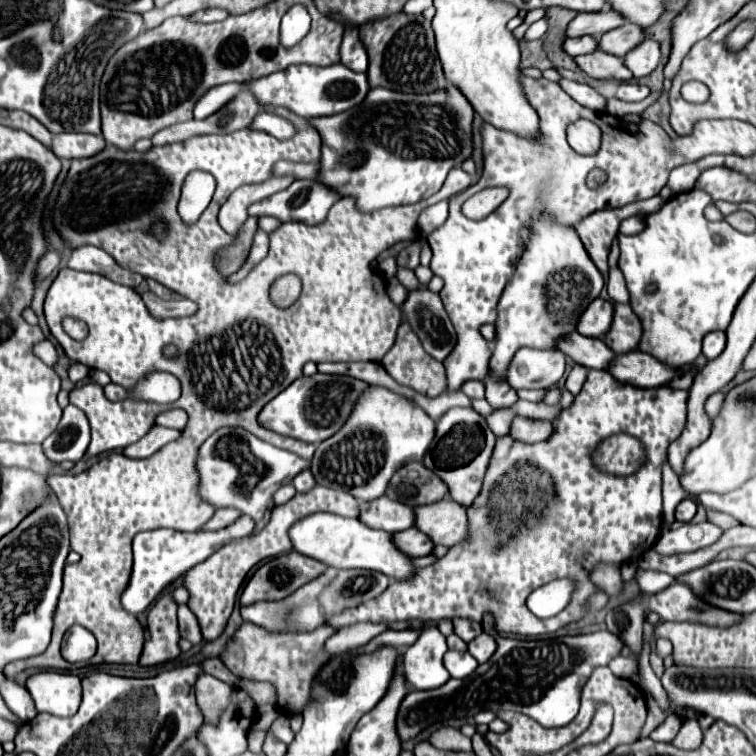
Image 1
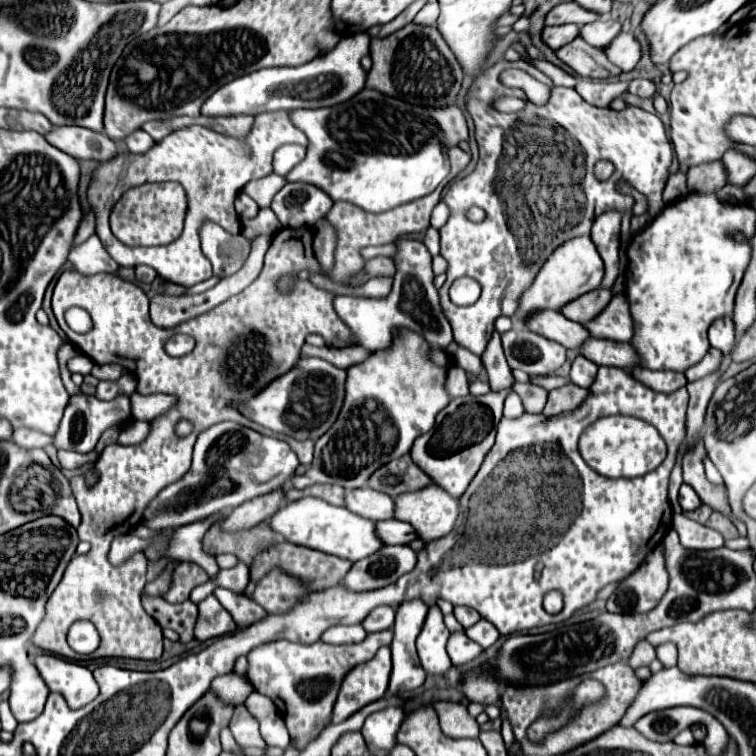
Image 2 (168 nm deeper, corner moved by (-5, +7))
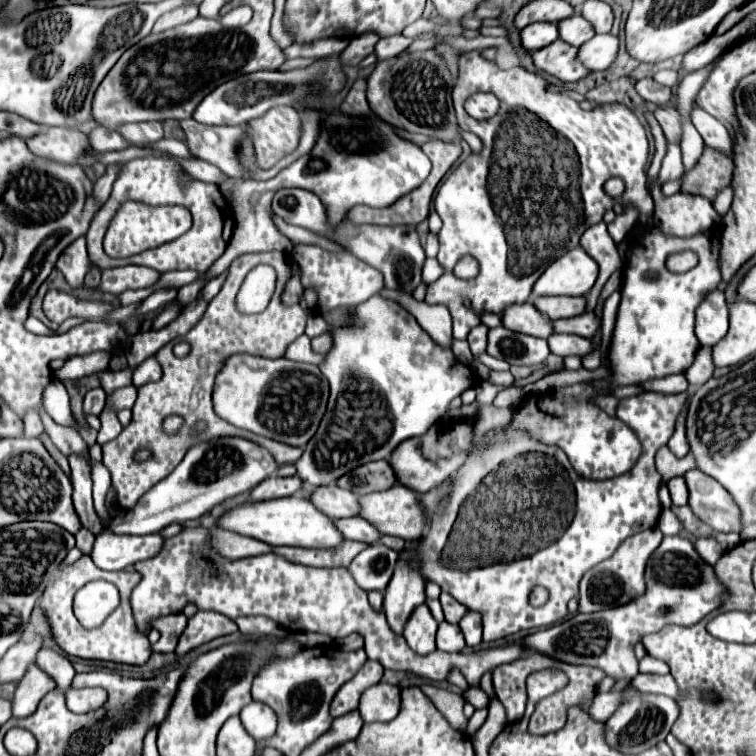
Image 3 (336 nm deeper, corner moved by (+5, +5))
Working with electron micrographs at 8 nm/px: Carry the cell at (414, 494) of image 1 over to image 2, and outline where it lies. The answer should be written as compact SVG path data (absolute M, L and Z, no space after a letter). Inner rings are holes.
M410 454L384 464L370 476L370 488L386 492L390 496L400 496L404 492L416 492L432 484L430 476L422 472L410 458Z

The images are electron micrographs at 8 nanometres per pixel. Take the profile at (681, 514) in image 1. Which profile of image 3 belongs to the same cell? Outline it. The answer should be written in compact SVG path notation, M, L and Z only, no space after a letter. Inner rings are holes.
M676 476L668 482L668 490L670 490L670 496L672 496L672 502L676 506L684 506L688 504L688 488L686 488L686 482L682 476Z

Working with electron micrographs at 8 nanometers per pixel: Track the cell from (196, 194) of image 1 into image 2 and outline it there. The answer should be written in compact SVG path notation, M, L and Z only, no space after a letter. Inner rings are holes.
M206 220L200 230L200 242L204 256L212 262L214 274L220 278L232 276L246 262L246 250L250 252L250 240L244 234L228 234L218 224Z

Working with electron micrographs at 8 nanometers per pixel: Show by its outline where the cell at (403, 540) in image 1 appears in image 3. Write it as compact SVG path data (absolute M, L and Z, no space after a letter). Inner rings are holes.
M340 518L340 520L334 520L340 534L344 534L344 538L348 540L358 540L358 542L370 542L374 544L376 538L380 536L376 532L374 526L370 526L364 518Z

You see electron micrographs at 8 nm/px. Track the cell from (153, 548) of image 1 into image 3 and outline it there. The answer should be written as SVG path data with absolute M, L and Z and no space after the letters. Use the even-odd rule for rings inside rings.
M294 474L290 478L280 478L280 476L272 476L266 478L264 482L260 482L252 494L250 500L274 500L274 498L284 498L284 496L292 496L302 488L300 478Z

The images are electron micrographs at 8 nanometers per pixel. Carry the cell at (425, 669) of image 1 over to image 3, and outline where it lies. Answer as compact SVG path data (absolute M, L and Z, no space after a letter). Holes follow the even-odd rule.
M420 604L410 614L402 636L406 638L408 646L414 652L418 652L418 654L430 654L430 652L436 650L436 642L434 642L436 628L438 628L438 622L432 618L428 606Z

